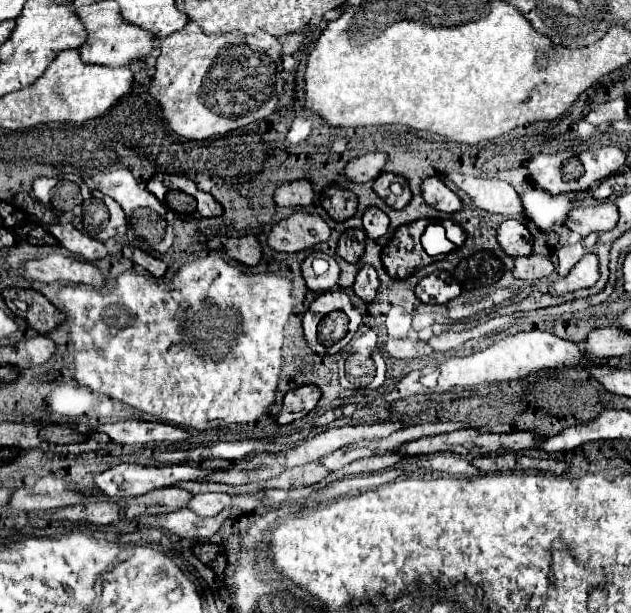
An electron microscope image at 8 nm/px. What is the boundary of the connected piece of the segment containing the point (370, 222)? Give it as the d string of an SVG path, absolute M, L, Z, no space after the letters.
M369 207L363 215L363 227L365 227L365 233L369 239L379 239L381 235L387 233L389 217L381 209Z

